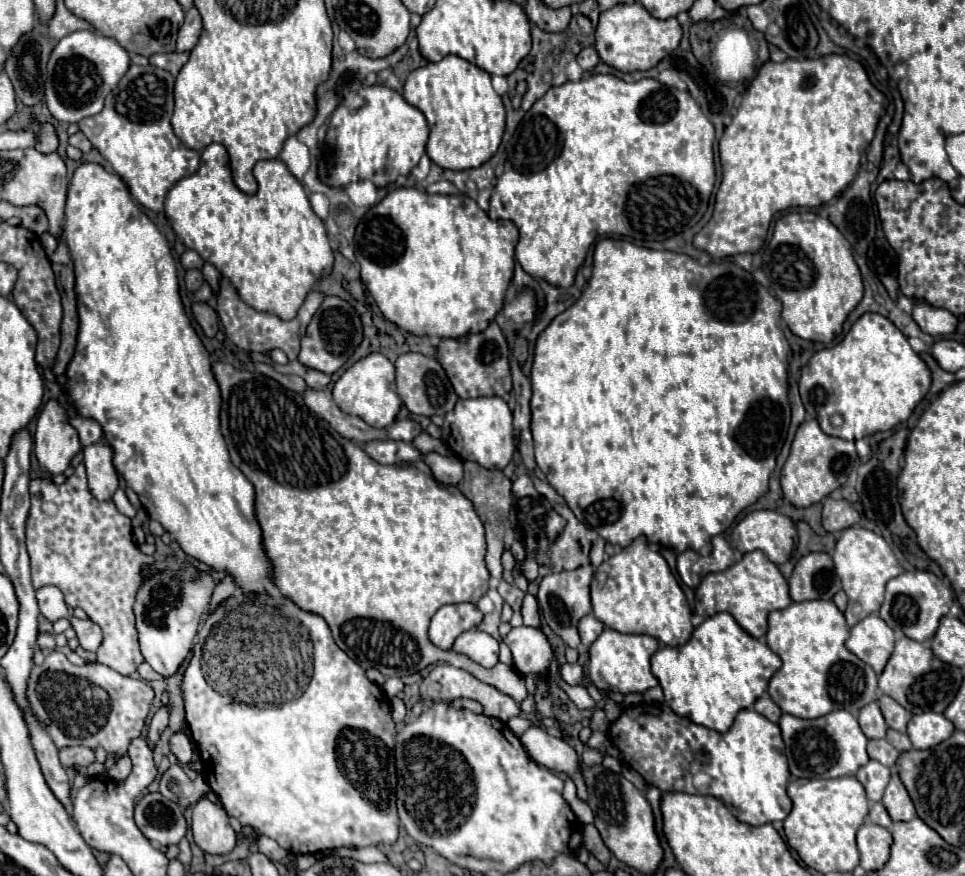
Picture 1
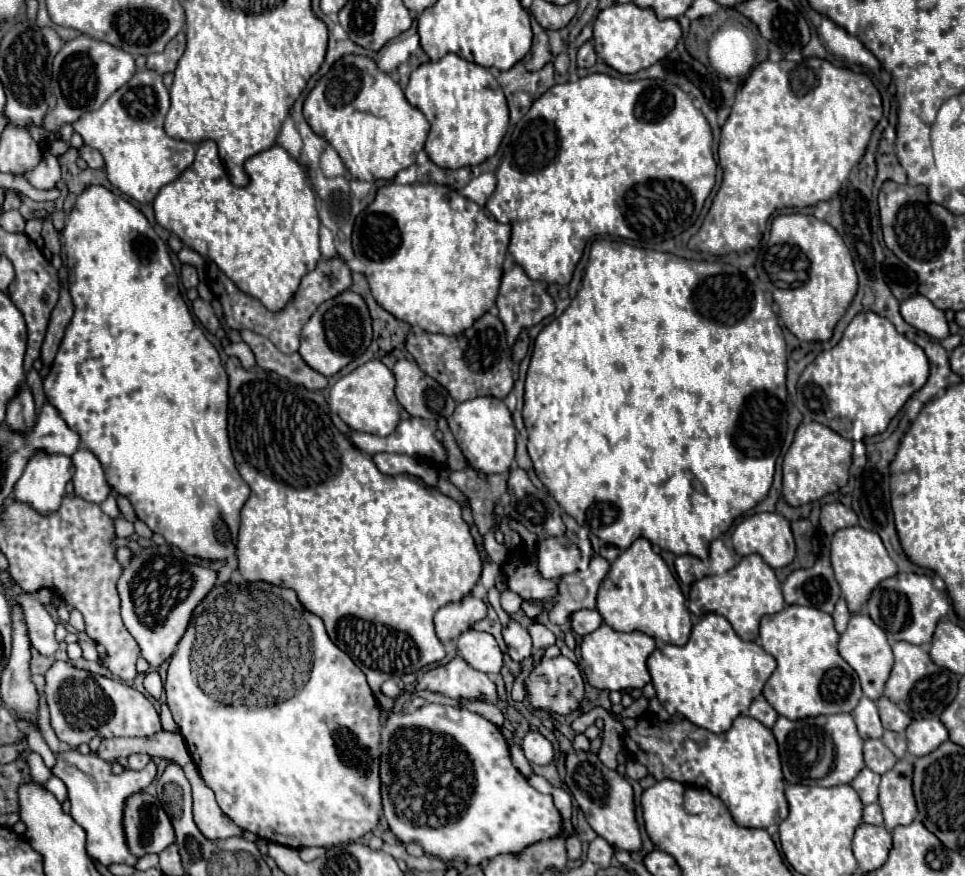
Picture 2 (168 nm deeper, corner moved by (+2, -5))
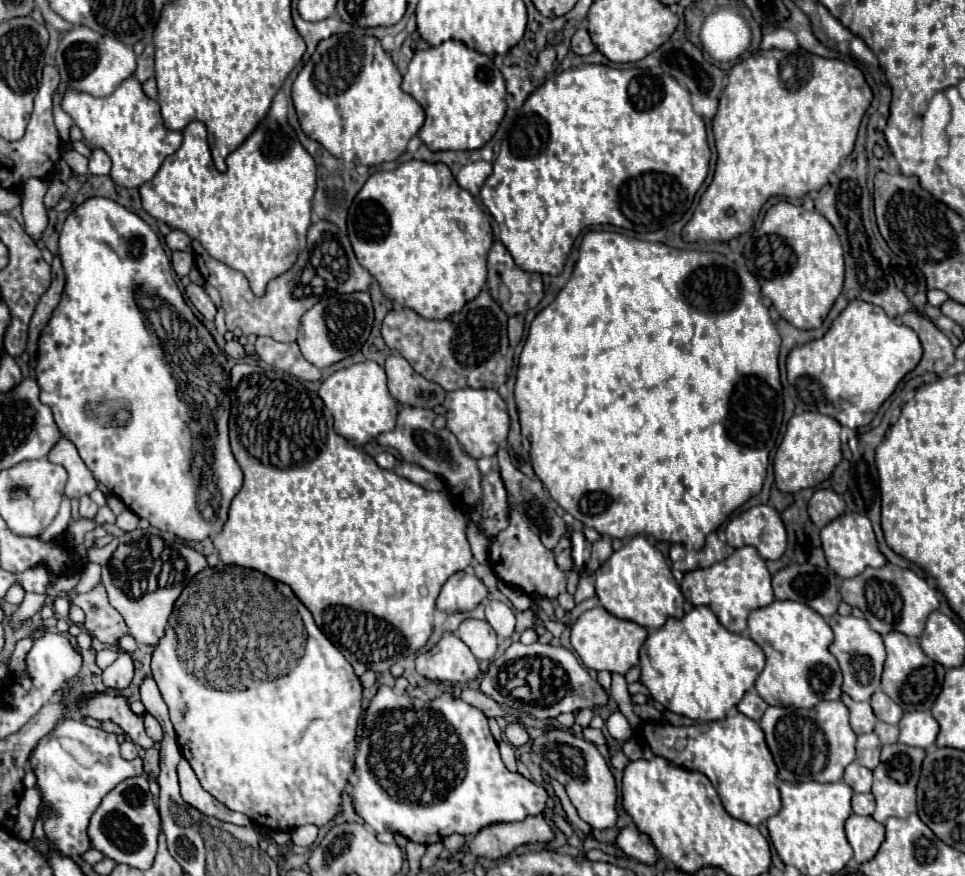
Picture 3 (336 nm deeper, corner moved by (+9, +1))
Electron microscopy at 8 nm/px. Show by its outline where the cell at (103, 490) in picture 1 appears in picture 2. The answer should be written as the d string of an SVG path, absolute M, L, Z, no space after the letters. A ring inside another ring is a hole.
M79 448L71 458L75 464L75 474L73 474L75 494L77 496L81 494L81 498L87 502L101 504L111 492L111 488L105 480L101 462L87 448Z

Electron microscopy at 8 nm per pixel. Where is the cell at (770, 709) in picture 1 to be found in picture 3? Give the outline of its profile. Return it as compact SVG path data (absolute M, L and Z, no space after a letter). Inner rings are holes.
M754 688L748 690L748 692L744 694L744 698L740 700L740 704L738 704L738 710L740 710L742 714L746 714L748 718L752 718L752 720L760 720L766 708L768 708L768 704L758 696L758 692L756 692Z

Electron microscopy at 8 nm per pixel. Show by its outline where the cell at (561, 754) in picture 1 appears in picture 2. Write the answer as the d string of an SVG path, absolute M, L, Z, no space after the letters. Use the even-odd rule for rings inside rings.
M527 732L523 738L523 752L531 764L537 766L547 766L555 758L555 748L553 744L539 732Z

